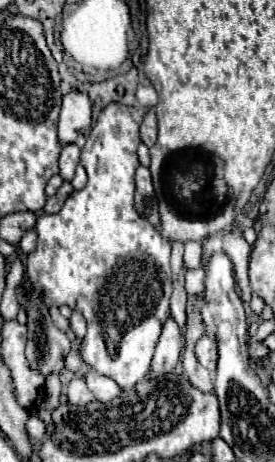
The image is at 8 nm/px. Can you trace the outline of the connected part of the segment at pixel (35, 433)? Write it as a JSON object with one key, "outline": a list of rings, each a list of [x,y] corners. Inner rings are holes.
{"outline":[[[31,415],[27,421],[27,433],[31,439],[43,439],[47,433],[47,425],[37,415]]]}

